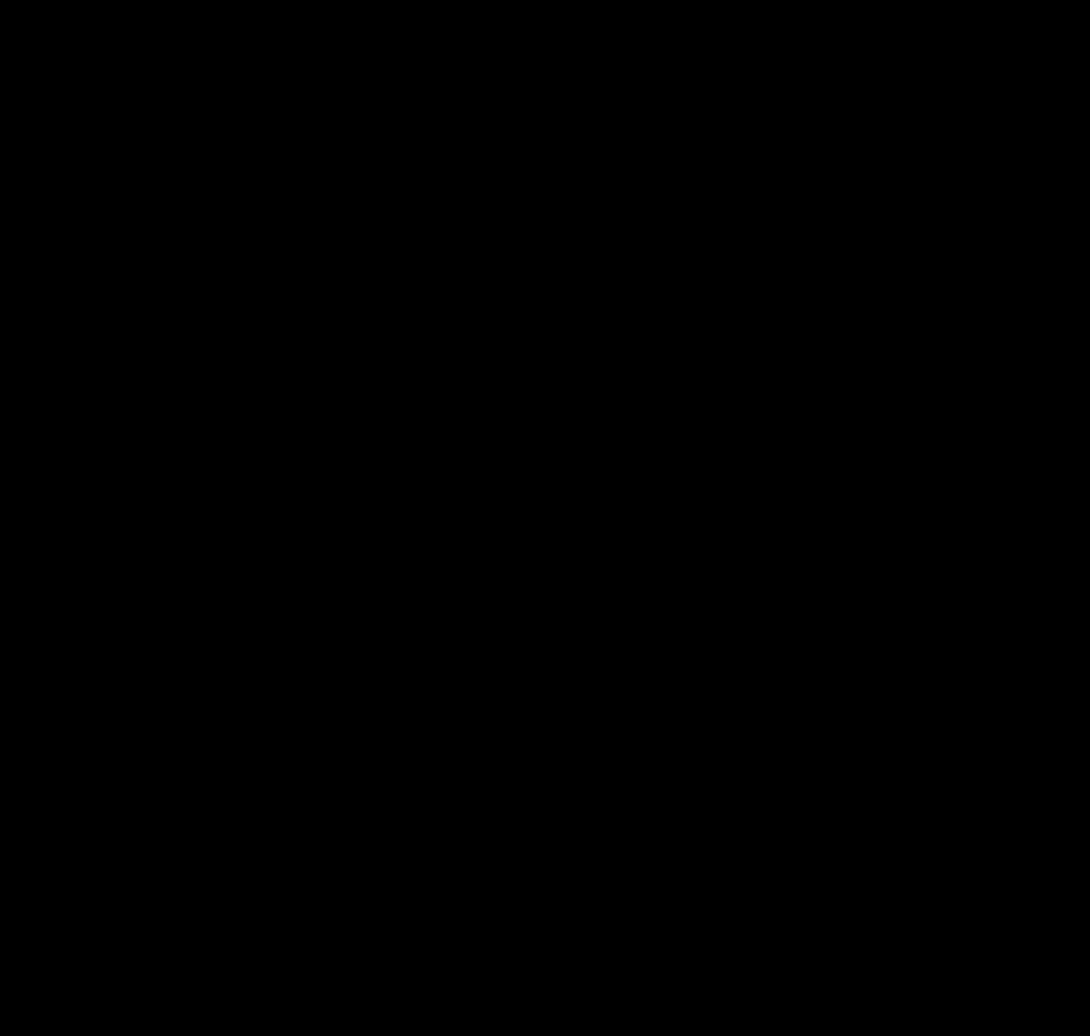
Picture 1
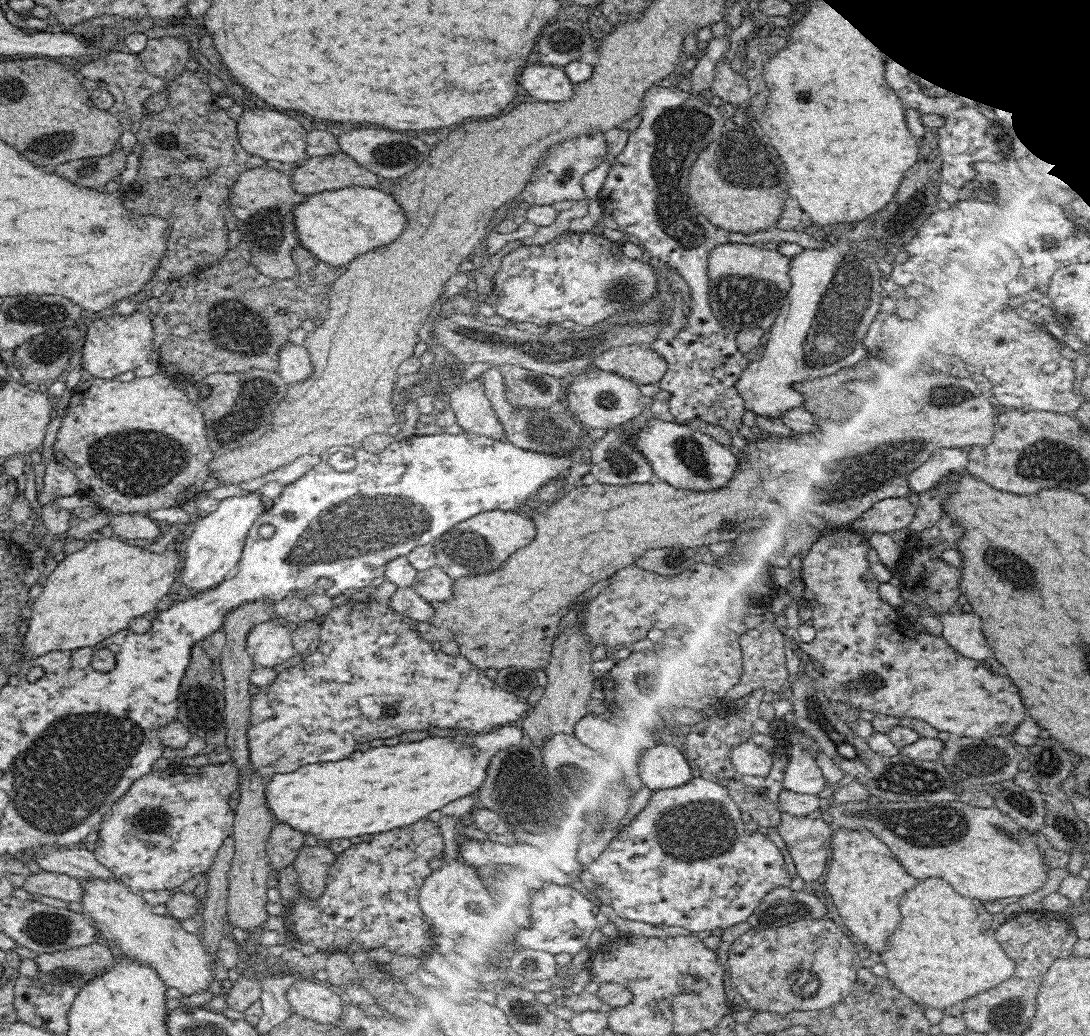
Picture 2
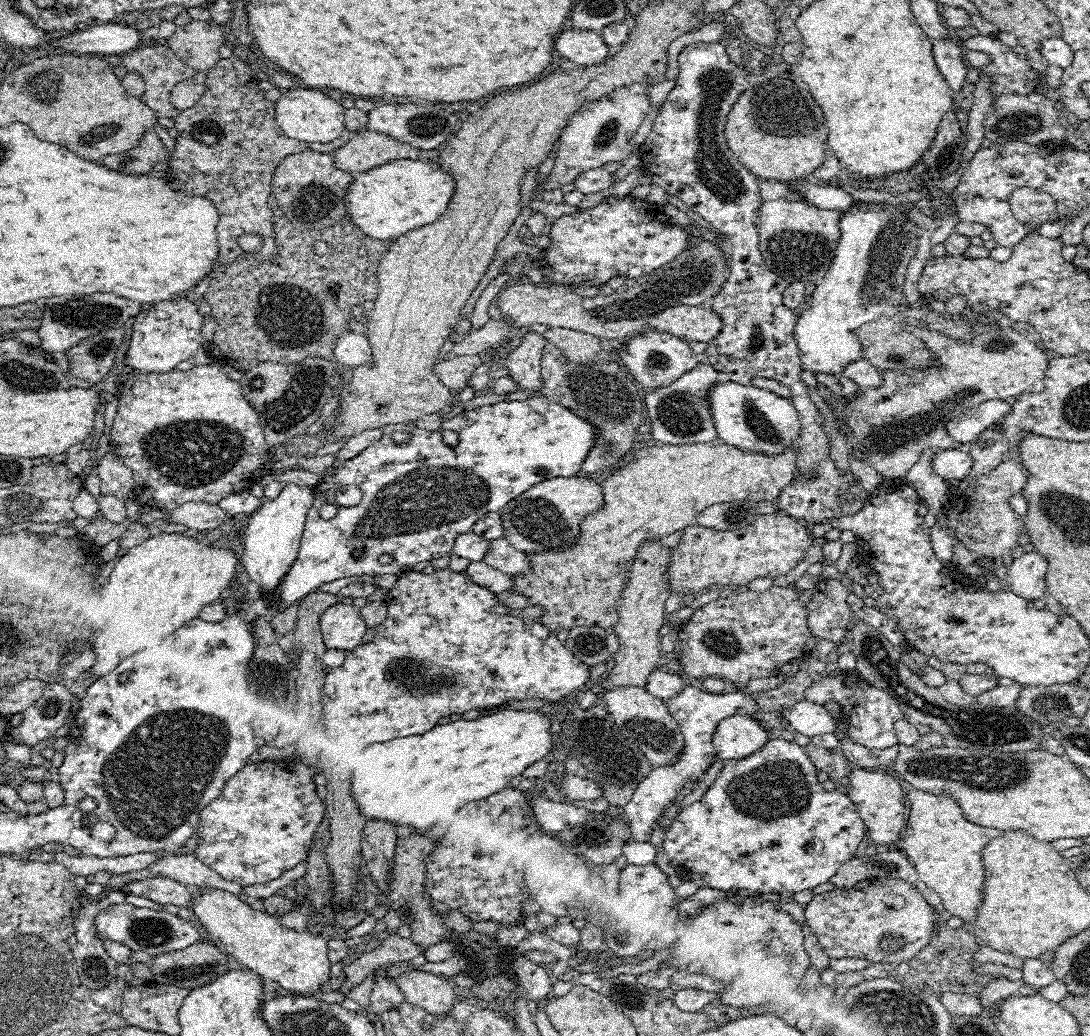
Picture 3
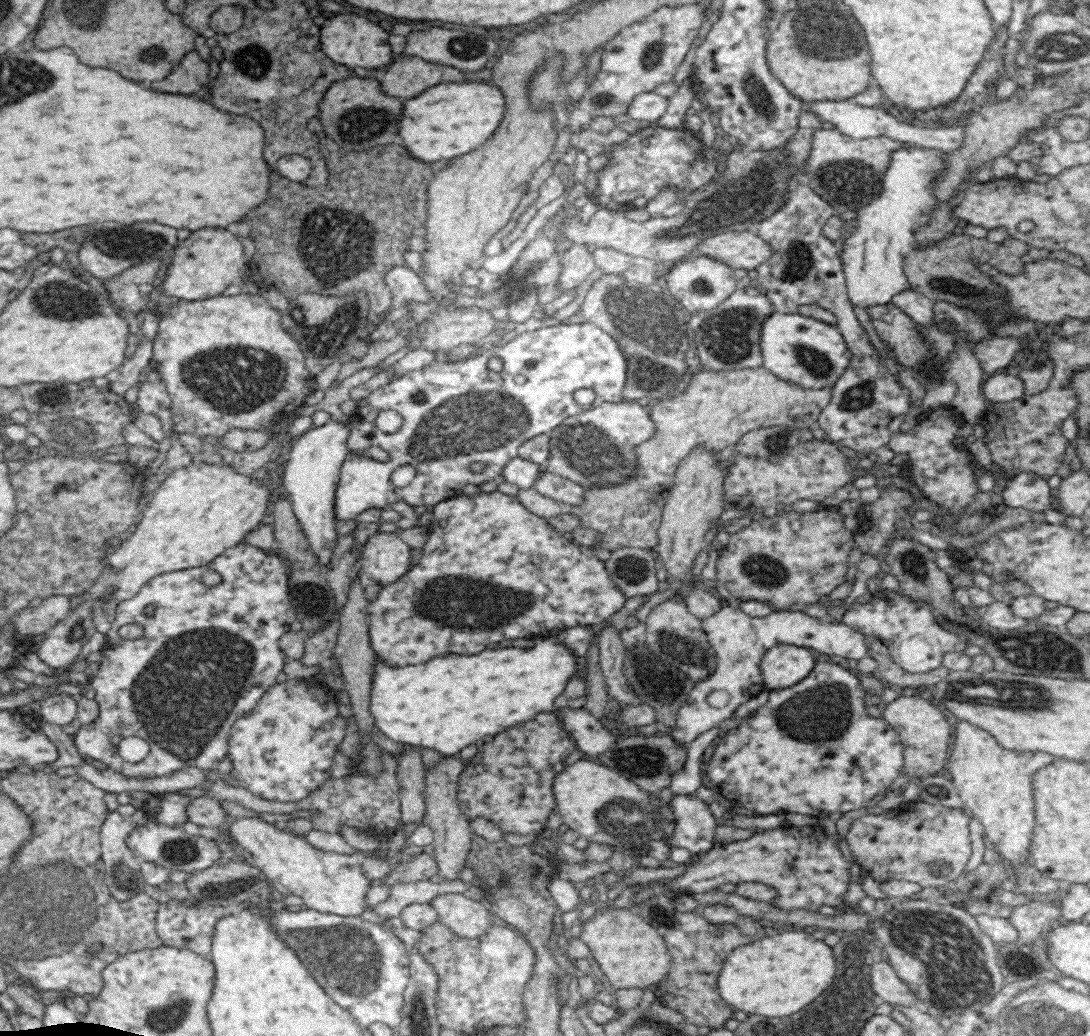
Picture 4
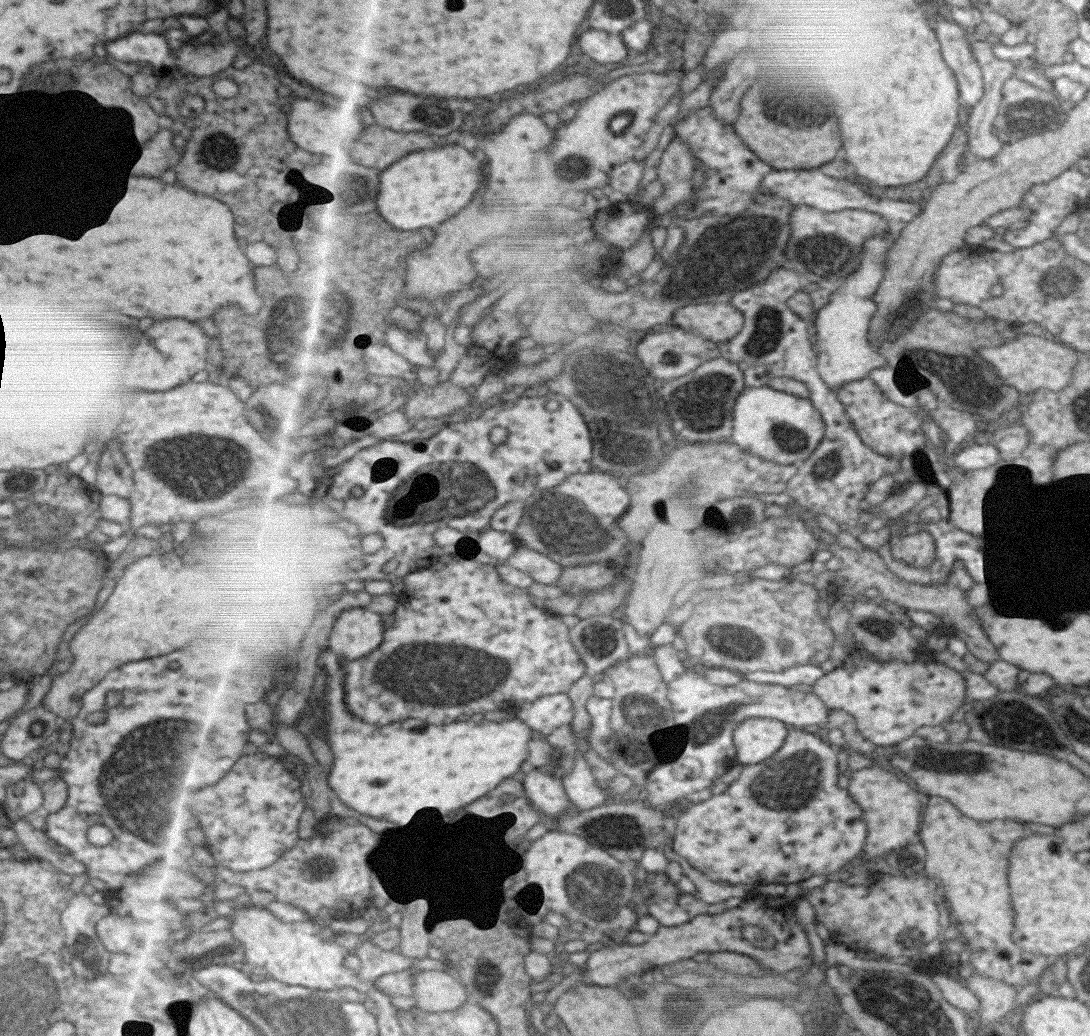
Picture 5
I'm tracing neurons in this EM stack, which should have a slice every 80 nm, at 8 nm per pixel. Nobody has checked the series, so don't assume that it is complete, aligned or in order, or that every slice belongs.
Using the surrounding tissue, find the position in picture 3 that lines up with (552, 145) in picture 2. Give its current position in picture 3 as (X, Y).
(587, 108)

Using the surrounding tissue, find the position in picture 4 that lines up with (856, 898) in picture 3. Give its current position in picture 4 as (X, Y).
(898, 823)

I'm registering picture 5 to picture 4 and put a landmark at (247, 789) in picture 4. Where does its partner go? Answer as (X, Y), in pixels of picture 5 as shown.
(214, 859)

